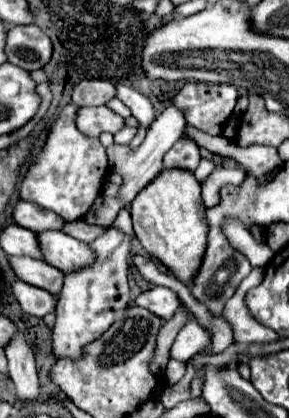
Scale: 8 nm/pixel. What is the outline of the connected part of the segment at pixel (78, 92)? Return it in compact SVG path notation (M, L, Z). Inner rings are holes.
M85 79L73 91L73 103L79 107L99 107L115 99L115 85L105 79Z

